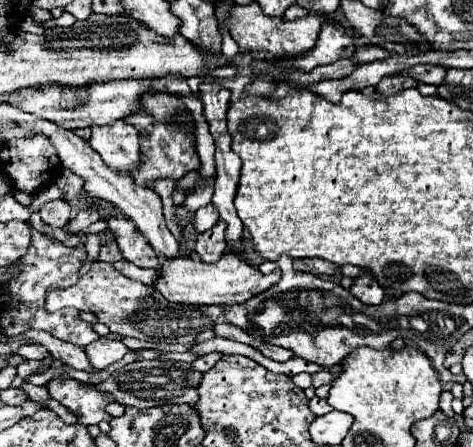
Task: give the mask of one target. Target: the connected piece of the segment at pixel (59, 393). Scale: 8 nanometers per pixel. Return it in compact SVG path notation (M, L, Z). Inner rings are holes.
M61 374L45 384L51 398L67 406L79 420L79 424L99 424L103 420L111 420L105 406L113 402L113 394L99 392L93 384L83 384L79 380Z

